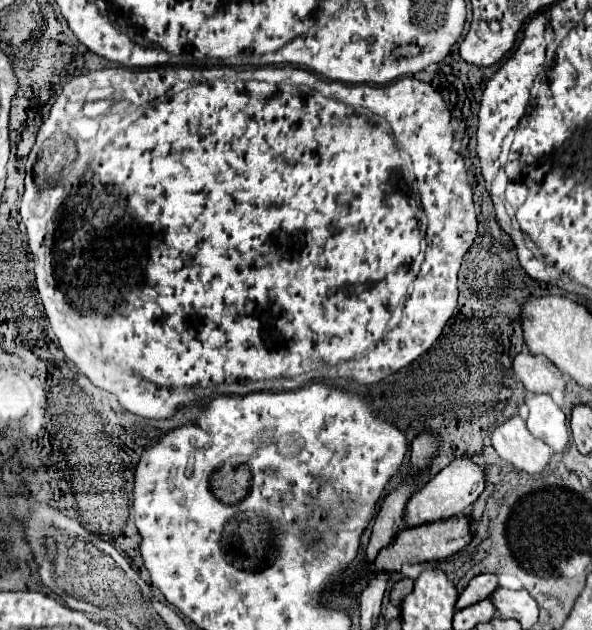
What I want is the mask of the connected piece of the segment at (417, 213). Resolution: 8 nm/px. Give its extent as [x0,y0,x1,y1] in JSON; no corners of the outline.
[20,66,476,418]

